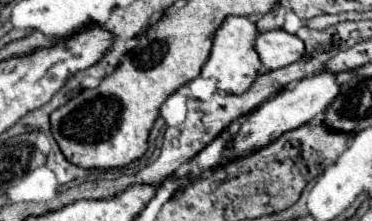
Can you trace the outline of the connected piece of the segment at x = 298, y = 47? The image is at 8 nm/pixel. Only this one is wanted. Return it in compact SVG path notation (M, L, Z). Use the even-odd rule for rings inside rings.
M274 29L274 31L260 33L256 37L254 49L256 49L262 65L268 71L274 71L274 69L282 69L282 67L298 61L304 53L304 43L296 35L290 35L282 29Z

